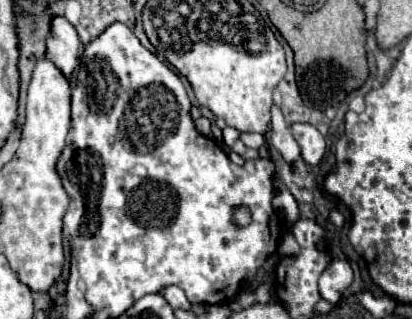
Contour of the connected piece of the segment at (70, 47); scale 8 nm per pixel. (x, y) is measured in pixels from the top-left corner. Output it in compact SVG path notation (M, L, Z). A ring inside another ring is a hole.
M54 16L50 22L46 46L48 46L48 56L52 56L52 62L66 76L70 76L72 70L76 68L78 44L80 42L78 42L76 28L64 16Z

